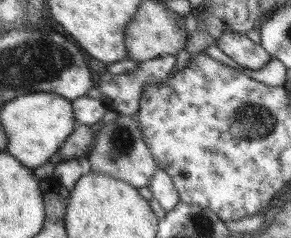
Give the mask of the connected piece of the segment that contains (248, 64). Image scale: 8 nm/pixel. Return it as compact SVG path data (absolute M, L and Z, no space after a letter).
M227 31L216 40L216 44L234 62L252 70L262 68L271 60L270 54L262 45L252 42L246 35L238 32Z

